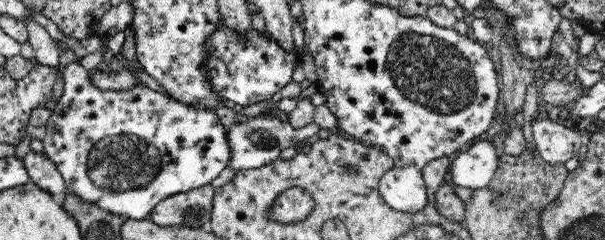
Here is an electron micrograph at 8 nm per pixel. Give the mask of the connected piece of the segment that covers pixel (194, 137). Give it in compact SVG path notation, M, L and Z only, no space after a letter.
M80 62L68 64L63 74L63 93L45 125L43 145L44 153L55 163L66 182L66 193L114 215L140 221L148 219L163 199L208 185L228 167L227 130L220 124L216 112L182 104L142 83L130 89L100 89L88 80L87 71Z

